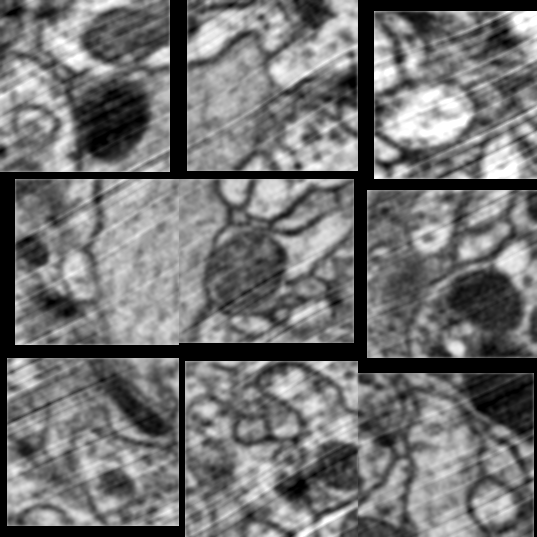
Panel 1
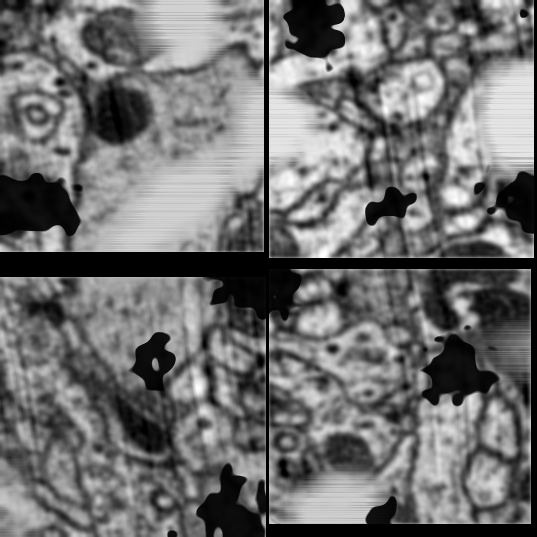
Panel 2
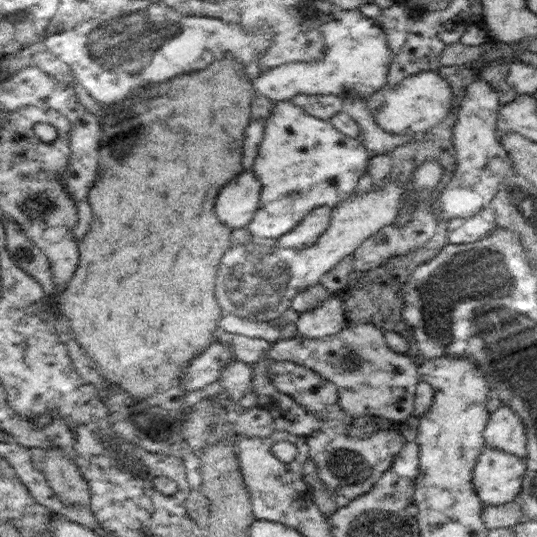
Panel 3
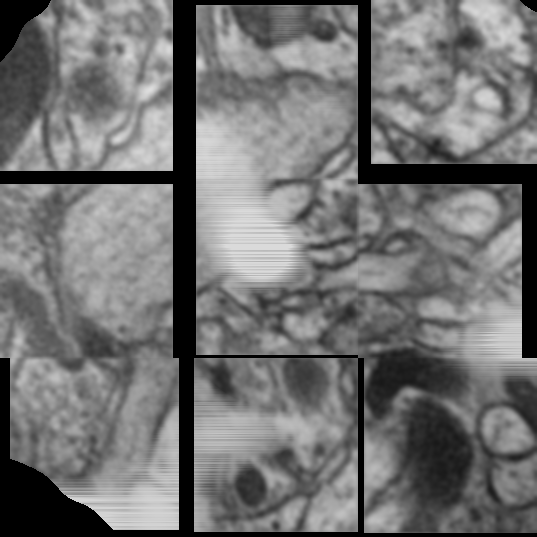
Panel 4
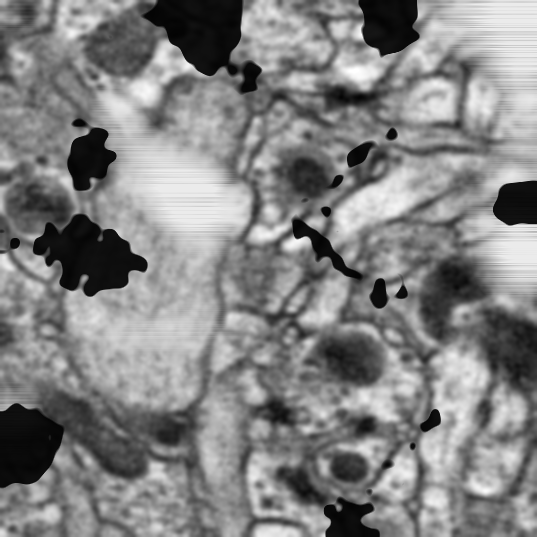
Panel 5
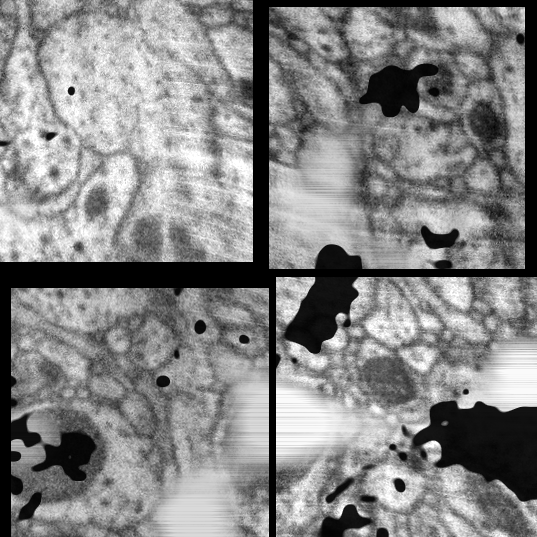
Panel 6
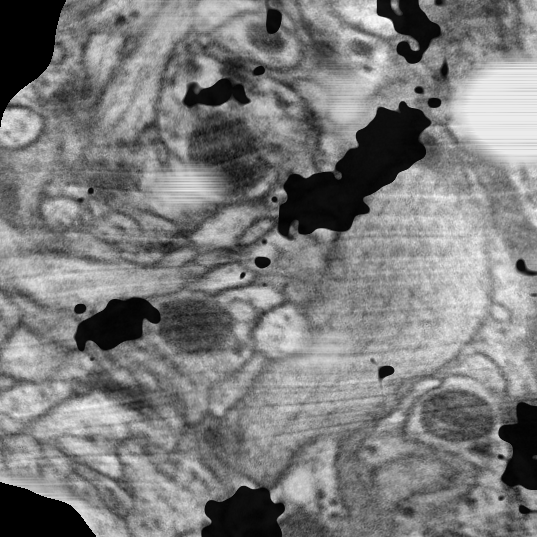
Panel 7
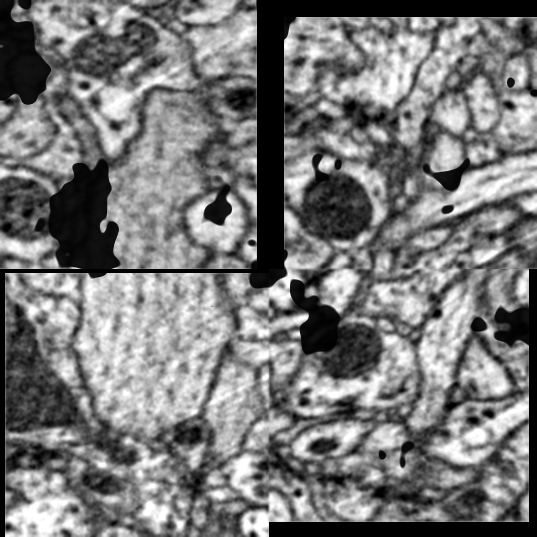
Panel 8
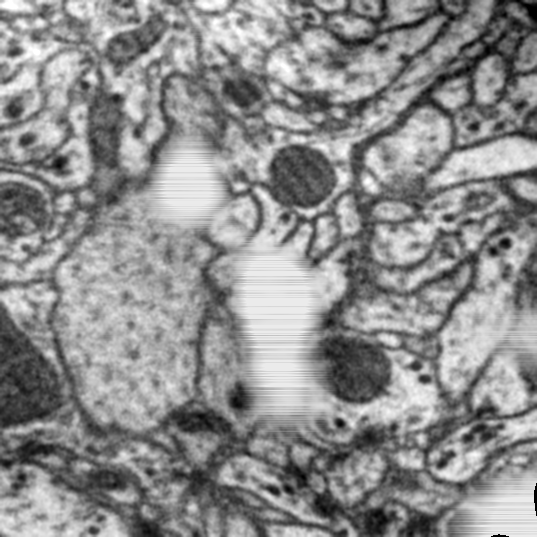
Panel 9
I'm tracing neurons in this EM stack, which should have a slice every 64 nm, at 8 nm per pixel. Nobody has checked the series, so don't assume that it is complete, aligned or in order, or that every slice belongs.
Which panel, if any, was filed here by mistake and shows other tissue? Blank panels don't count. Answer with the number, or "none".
6

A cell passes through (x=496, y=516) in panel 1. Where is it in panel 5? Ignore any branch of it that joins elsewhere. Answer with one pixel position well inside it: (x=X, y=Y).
(x=493, y=465)

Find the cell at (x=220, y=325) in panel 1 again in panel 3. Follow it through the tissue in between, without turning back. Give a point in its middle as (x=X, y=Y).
(x=249, y=350)

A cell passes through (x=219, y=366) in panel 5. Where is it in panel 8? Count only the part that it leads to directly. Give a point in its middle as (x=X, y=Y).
(x=258, y=353)

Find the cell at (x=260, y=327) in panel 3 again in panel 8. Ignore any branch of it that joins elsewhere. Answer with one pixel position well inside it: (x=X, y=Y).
(x=255, y=326)

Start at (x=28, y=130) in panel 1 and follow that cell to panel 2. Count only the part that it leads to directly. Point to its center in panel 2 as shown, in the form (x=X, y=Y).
(x=34, y=132)

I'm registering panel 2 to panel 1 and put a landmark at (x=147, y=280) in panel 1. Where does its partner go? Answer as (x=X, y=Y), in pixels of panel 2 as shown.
(x=133, y=282)

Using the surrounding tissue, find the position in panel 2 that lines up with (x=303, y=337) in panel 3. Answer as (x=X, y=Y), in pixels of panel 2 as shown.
(x=302, y=331)

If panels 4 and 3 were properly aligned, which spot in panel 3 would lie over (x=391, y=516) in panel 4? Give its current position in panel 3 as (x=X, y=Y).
(x=508, y=418)

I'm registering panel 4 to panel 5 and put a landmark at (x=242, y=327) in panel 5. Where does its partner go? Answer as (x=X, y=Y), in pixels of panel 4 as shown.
(x=236, y=293)

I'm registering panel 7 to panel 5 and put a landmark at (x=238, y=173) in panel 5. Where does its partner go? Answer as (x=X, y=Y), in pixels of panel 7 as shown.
(x=256, y=363)

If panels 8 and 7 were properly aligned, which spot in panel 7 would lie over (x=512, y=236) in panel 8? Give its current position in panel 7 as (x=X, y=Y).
(x=33, y=207)

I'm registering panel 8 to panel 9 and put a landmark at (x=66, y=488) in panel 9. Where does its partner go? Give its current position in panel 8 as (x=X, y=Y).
(x=72, y=492)

